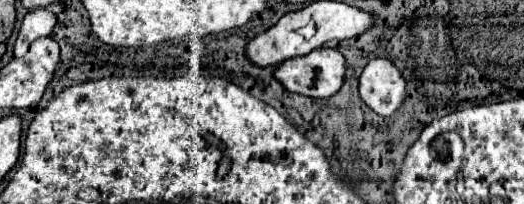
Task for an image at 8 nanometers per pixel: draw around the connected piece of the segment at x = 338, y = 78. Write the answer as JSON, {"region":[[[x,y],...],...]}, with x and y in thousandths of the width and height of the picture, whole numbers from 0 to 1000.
{"region":[[[601,240],[578,279],[540,299],[525,377],[548,446],[624,485],[651,436],[658,348],[662,299],[643,240]]]}

